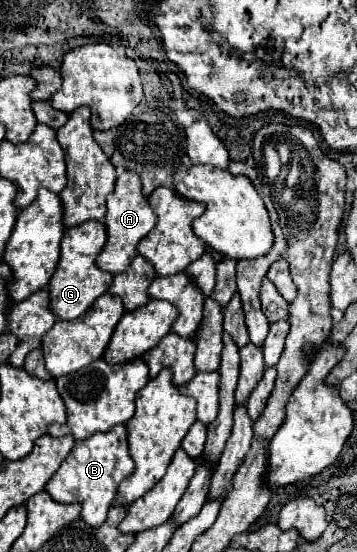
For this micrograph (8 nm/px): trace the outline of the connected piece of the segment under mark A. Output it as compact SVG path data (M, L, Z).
M120 171L116 179L116 189L108 197L108 213L104 217L104 225L108 229L108 241L96 259L98 267L108 273L122 273L130 265L130 261L138 255L136 245L154 229L156 219L158 217L150 209L148 197L142 193L142 181L138 179L138 175L130 171Z

